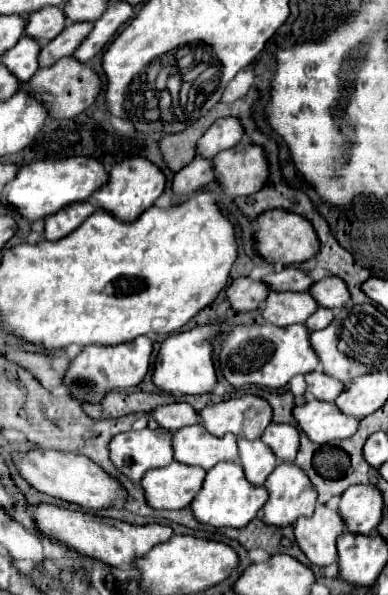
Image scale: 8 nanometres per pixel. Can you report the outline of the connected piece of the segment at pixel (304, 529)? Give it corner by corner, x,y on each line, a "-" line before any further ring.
318,503
310,517
298,517
294,523
294,535
300,549
314,565
330,565
336,557
336,537
344,531
338,509

